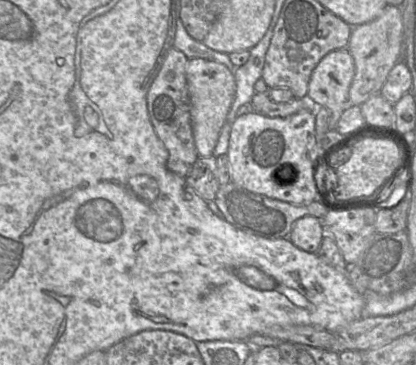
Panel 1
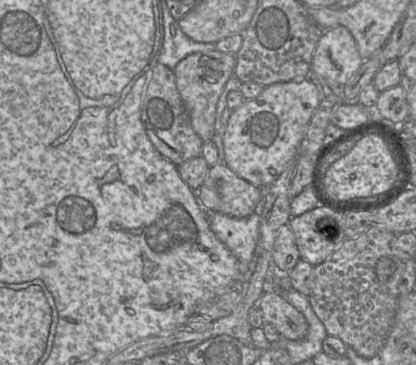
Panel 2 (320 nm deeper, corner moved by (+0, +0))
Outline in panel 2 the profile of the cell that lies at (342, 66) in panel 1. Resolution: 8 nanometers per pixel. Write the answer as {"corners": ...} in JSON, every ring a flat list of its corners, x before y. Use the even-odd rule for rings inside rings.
{"corners":[[342,25,324,29,311,63,311,75,345,86,358,72,363,59,351,32]]}

